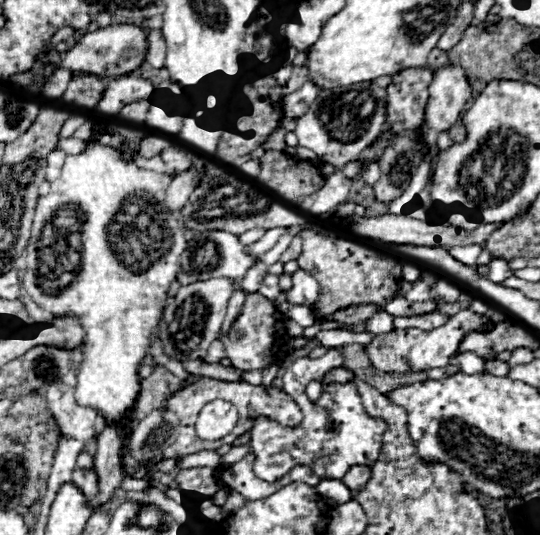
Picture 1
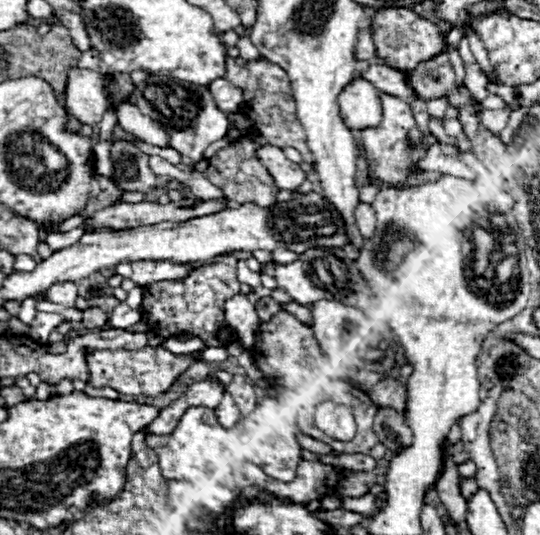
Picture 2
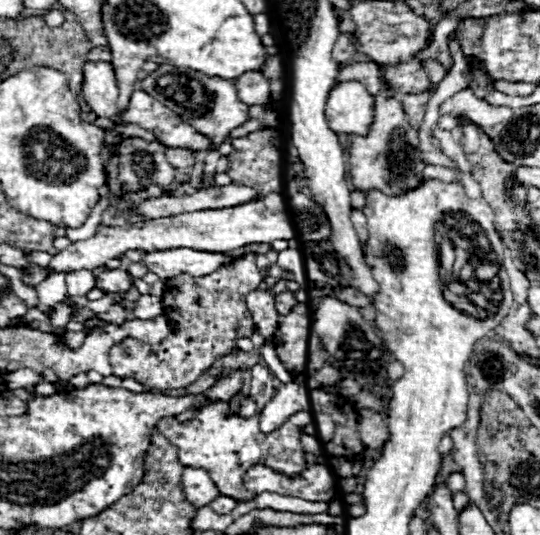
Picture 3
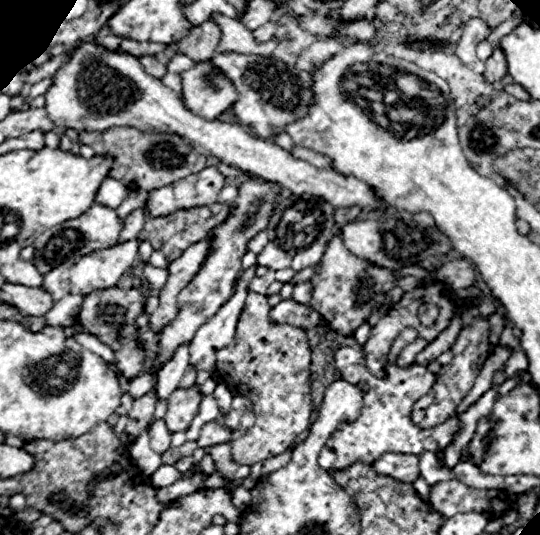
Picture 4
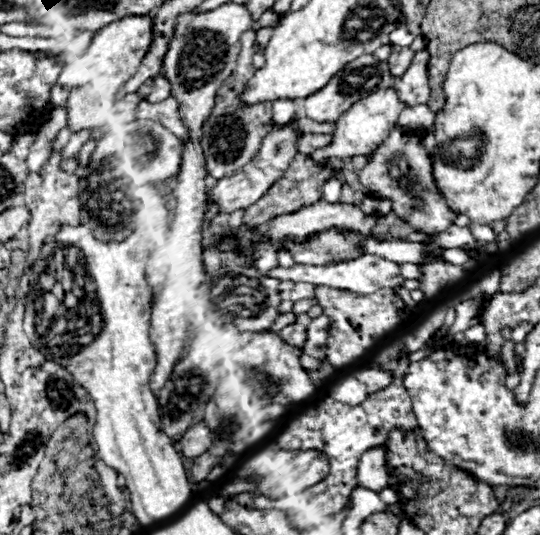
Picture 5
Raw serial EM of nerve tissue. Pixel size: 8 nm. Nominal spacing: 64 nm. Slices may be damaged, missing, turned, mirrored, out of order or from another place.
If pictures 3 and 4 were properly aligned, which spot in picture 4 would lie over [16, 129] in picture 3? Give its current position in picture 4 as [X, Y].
[4, 389]

